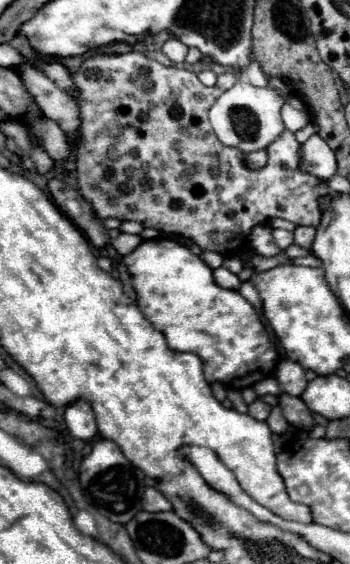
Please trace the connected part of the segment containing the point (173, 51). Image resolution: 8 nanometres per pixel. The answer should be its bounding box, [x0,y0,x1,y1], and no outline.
[162,38,188,62]

